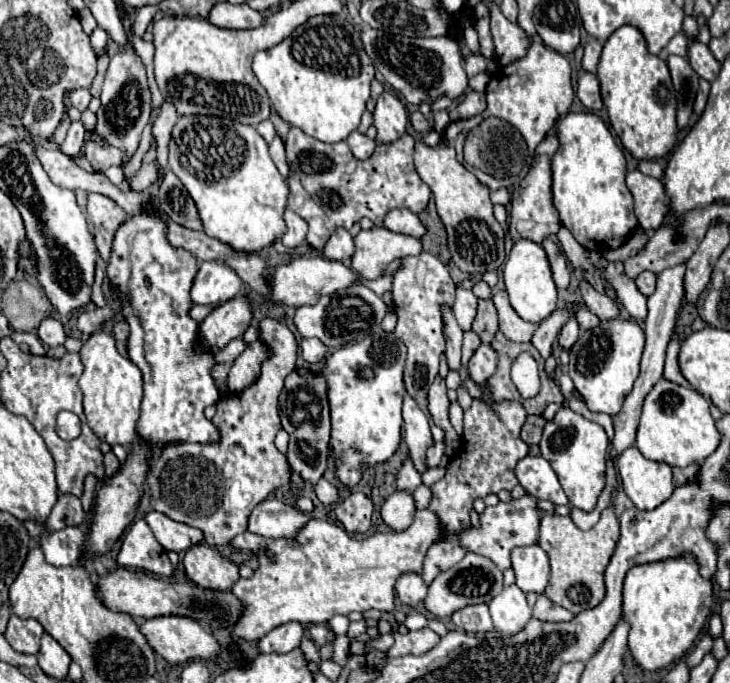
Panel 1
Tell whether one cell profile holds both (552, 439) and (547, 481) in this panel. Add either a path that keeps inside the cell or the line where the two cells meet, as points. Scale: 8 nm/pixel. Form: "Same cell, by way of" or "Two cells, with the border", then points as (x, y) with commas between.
Two cells, with the border (540, 455), (549, 462), (553, 472), (557, 475), (567, 495), (569, 504)

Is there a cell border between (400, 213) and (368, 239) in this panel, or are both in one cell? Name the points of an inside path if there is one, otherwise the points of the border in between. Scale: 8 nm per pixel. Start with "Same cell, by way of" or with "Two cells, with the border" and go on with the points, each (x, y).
Two cells, with the border (383, 225), (387, 230), (391, 230), (391, 232), (406, 234), (421, 239)

